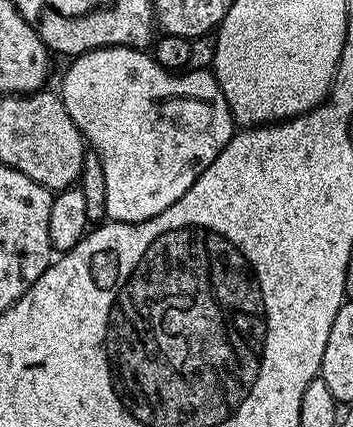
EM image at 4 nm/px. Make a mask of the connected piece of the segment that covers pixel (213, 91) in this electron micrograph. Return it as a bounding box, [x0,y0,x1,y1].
[59,47,235,223]

